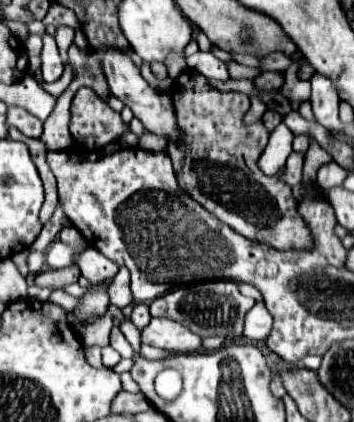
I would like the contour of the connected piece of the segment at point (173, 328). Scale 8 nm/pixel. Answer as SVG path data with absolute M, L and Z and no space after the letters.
M151 318L151 324L141 330L141 344L181 354L181 352L197 352L201 348L201 338L175 320Z

